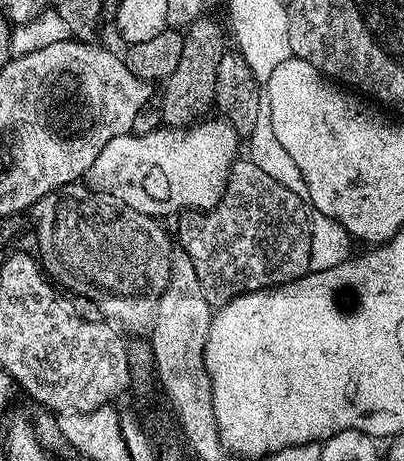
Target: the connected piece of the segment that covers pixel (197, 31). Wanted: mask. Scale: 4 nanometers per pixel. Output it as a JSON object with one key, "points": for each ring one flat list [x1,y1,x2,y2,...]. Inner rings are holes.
{"points":[[204,16,197,19,196,22,191,23,190,26,186,27,185,33,183,34,183,47,181,48,181,61,177,64,177,69,173,72,173,76,169,76,161,86,161,95,163,98,163,121,168,127,171,128,186,128,195,125,196,122,200,121,208,113,207,109,212,109,215,106,215,85,217,84,217,64,221,64,221,56,225,52,225,46,223,46,223,30,225,34,225,26,218,22,217,19,211,18,212,16]]}

